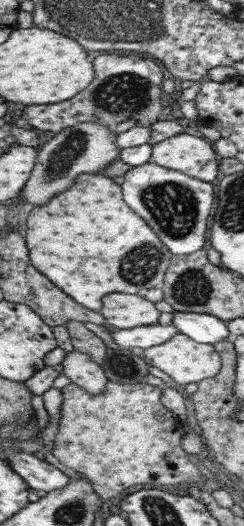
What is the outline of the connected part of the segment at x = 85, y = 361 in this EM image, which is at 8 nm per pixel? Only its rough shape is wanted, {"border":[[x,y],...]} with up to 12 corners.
{"border":[[73,350],[63,374],[90,394],[103,395],[110,379],[91,355]]}

